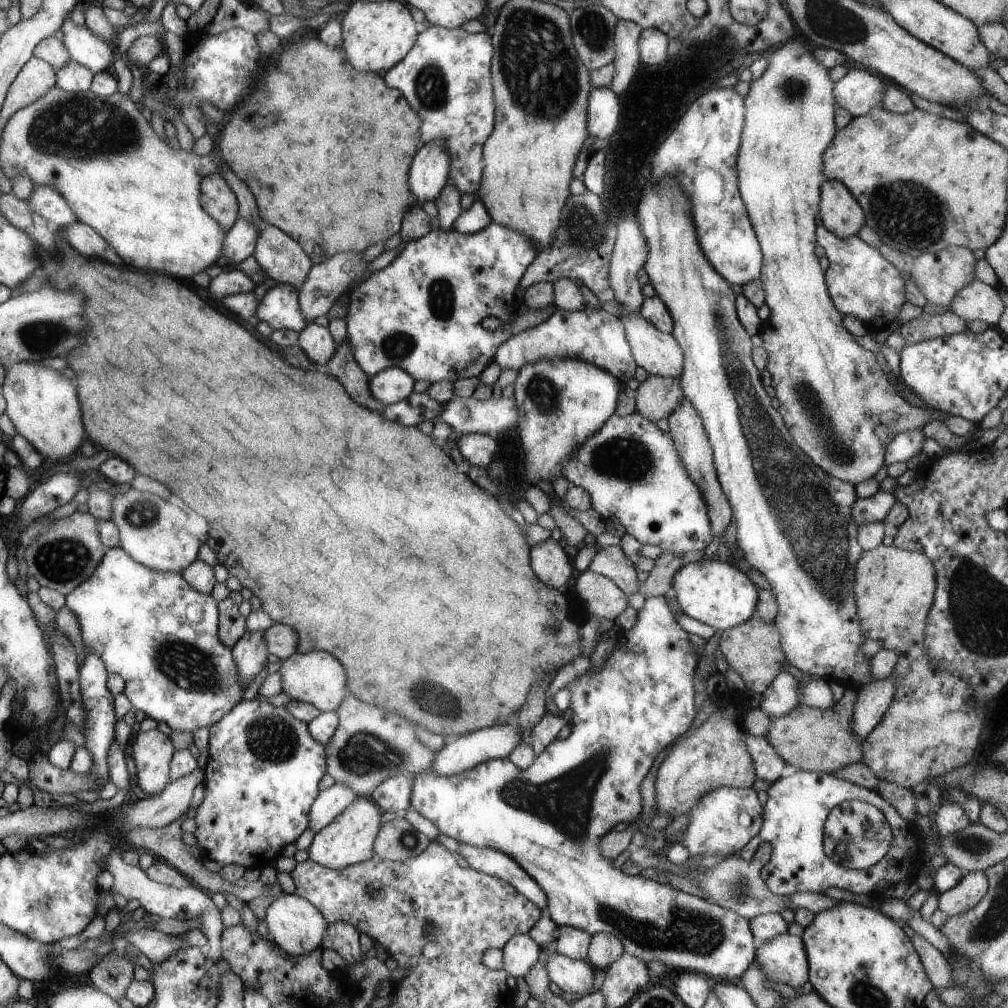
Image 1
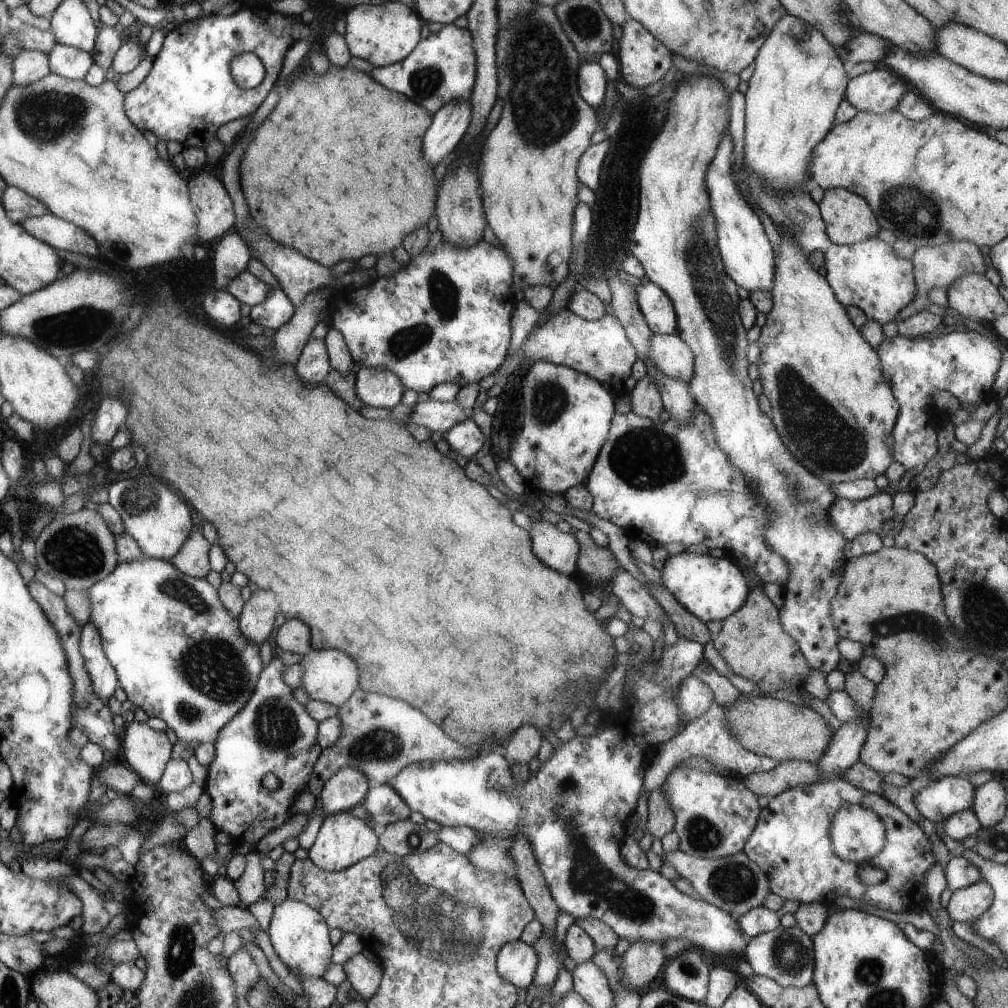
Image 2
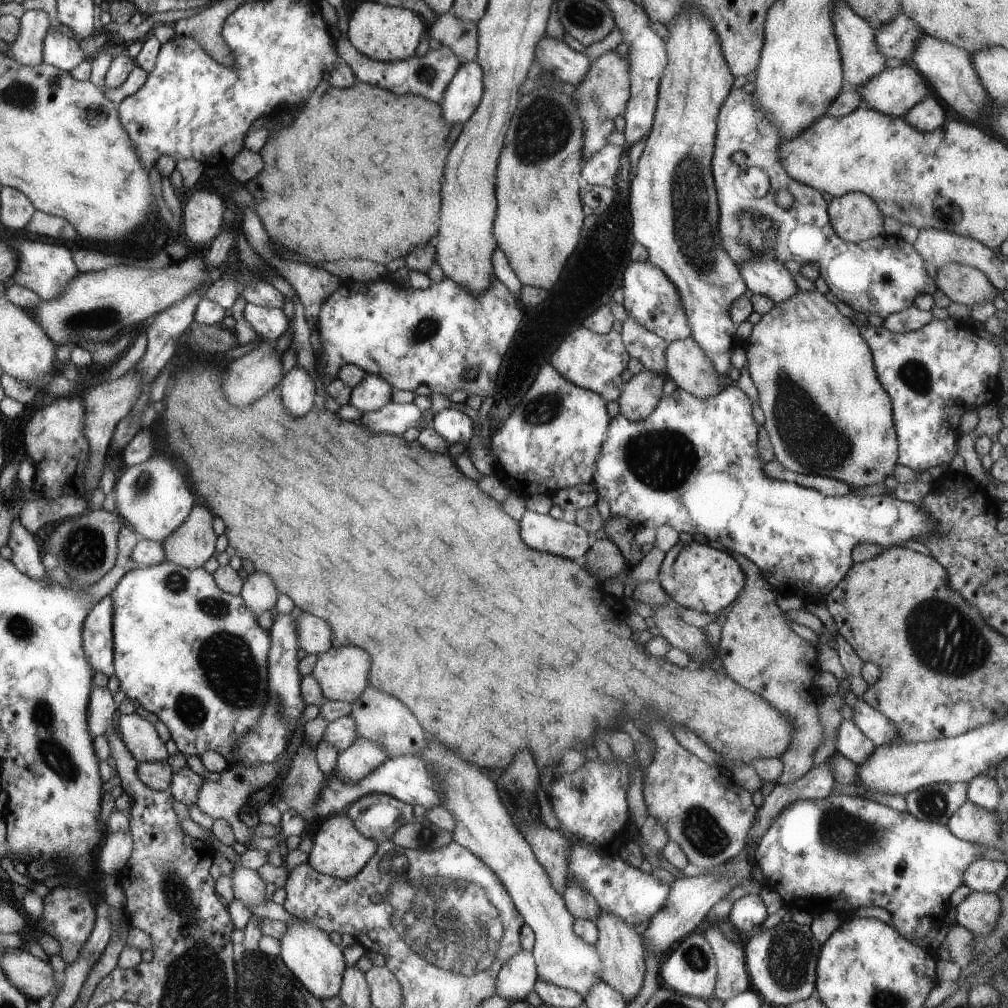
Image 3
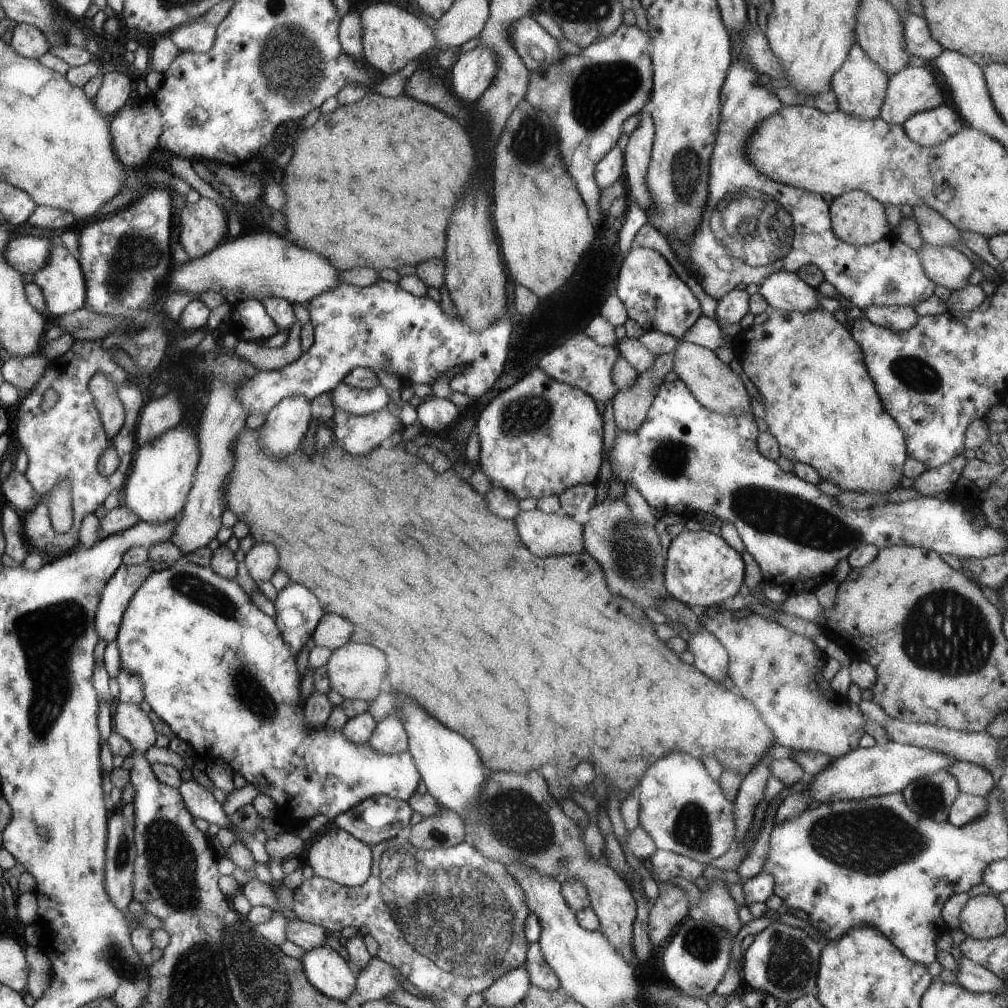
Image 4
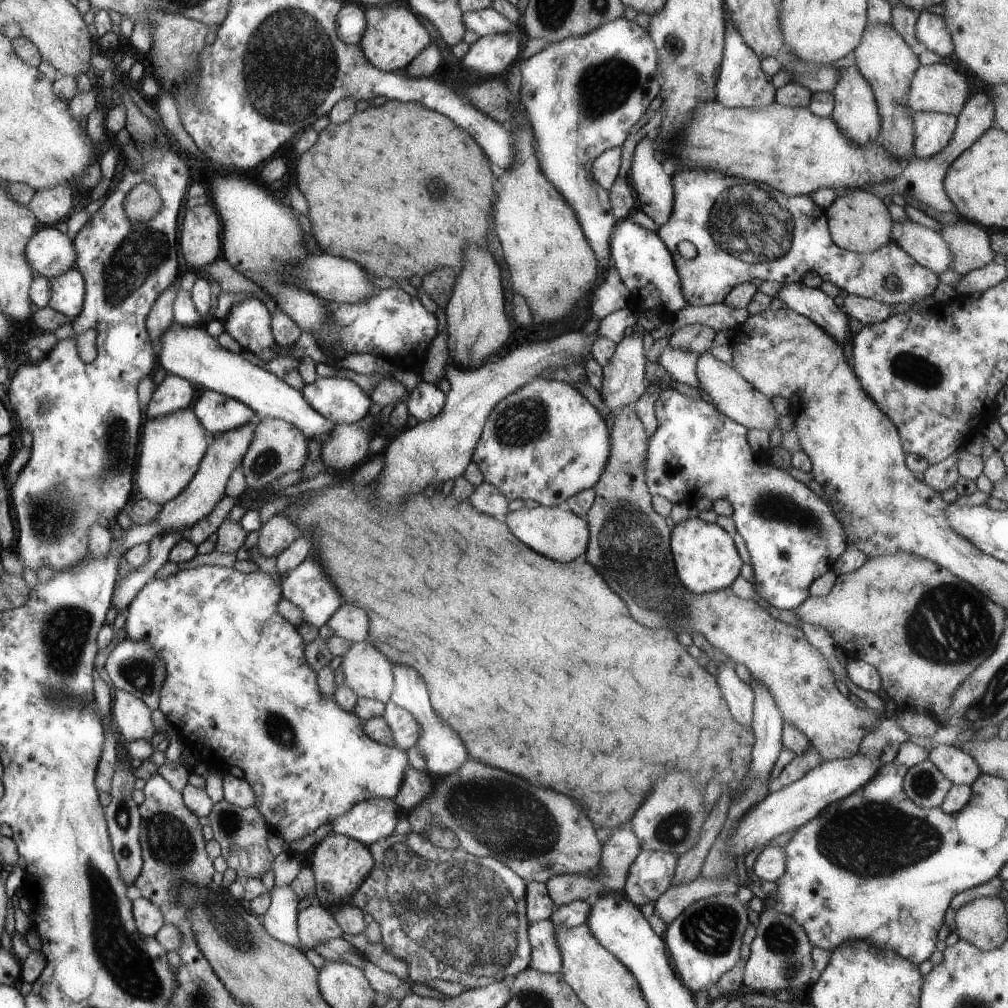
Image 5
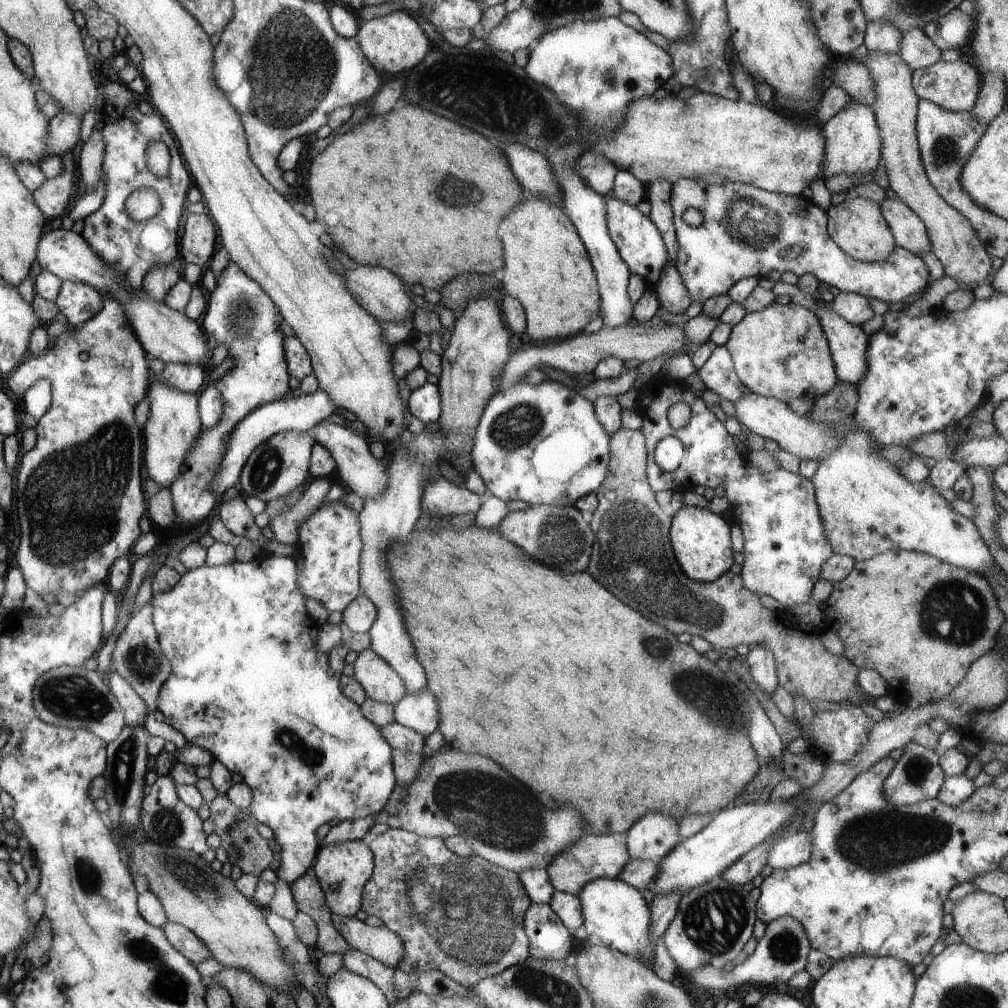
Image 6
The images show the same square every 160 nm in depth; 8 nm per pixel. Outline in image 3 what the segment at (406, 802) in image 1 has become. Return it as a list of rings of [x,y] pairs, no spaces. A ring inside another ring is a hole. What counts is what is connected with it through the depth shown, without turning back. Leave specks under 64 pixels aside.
[[[376,793],[358,799],[344,814],[353,820],[359,833],[372,840],[384,841],[394,836],[405,824],[417,822],[414,805]]]

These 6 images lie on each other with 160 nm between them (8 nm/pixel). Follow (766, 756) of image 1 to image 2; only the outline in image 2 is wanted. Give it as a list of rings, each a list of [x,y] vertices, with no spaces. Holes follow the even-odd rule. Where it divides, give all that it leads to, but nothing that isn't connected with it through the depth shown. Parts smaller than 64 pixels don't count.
[[[716,702],[706,709],[704,714],[689,722],[681,733],[674,735],[665,743],[659,744],[645,769],[644,790],[651,793],[653,790],[660,789],[671,768],[684,763],[690,757],[708,760],[718,769],[725,770],[725,773],[731,773],[739,778],[752,773],[768,772],[777,765],[777,762],[770,757],[763,757],[742,748],[739,738],[736,739],[731,734],[731,728],[728,729],[725,726],[723,708]]]

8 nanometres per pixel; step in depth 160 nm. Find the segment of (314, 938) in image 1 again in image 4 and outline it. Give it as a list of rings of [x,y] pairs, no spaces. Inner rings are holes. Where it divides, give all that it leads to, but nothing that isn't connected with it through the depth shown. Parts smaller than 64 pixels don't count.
[[[329,945],[306,952],[301,960],[314,988],[332,1000],[348,1003],[356,988],[357,979],[350,963]]]

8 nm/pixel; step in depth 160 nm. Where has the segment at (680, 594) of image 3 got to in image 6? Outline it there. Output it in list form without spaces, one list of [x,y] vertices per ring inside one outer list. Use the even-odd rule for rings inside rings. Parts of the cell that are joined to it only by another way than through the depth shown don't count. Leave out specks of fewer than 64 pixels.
[[[683,506],[678,512],[671,513],[672,522],[669,528],[669,537],[673,552],[680,568],[692,579],[698,582],[715,581],[725,572],[730,571],[734,564],[731,545],[731,525],[722,515],[710,509]]]

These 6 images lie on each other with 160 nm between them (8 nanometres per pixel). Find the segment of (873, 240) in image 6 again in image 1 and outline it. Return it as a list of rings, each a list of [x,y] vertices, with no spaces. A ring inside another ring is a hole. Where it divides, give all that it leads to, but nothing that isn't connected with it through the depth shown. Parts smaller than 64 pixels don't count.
[[[835,180],[821,184],[819,213],[822,226],[838,238],[857,236],[865,225],[864,209],[849,188]]]

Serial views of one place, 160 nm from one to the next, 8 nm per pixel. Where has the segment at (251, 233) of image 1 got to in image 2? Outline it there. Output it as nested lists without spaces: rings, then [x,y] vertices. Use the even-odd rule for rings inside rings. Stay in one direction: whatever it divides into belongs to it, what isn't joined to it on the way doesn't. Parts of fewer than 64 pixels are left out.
[[[237,232],[226,233],[216,244],[214,254],[215,287],[213,290],[226,290],[238,274],[246,271],[250,262],[250,250],[244,238]]]

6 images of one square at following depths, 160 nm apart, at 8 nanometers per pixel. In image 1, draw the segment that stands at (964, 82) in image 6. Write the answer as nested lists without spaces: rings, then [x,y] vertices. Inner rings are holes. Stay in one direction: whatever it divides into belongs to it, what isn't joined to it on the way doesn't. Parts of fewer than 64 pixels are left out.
[[[848,70],[847,74],[835,82],[836,106],[841,106],[853,117],[868,114],[874,107],[881,106],[887,83],[868,70]]]

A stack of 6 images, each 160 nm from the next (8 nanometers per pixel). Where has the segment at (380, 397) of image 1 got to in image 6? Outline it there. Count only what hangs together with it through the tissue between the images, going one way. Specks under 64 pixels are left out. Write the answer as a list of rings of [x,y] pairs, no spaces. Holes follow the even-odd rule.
[[[319,388],[313,393],[302,394],[298,398],[288,395],[286,398],[265,404],[262,407],[258,407],[256,411],[250,412],[233,431],[229,440],[229,448],[225,452],[223,462],[221,463],[221,470],[213,481],[213,489],[217,494],[217,500],[221,499],[222,495],[230,487],[235,486],[239,482],[238,477],[240,476],[240,472],[242,472],[246,460],[248,460],[248,457],[257,446],[260,446],[263,442],[267,442],[268,439],[279,432],[309,432],[315,425],[328,418],[331,414],[334,414],[336,409],[337,405],[330,400],[327,392]]]

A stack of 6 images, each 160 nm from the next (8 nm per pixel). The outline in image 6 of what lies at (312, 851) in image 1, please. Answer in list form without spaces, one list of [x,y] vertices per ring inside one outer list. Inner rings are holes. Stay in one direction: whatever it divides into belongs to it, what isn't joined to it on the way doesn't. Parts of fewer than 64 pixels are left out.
[[[345,841],[333,845],[322,845],[313,864],[313,869],[324,891],[330,914],[354,918],[362,909],[365,884],[369,882],[374,870],[374,855],[369,844],[364,841]]]

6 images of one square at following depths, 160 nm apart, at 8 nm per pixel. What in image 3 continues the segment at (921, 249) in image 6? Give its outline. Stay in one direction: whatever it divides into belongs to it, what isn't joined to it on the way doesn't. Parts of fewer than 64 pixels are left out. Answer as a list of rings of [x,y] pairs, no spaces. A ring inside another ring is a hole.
[[[962,263],[945,264],[937,269],[935,283],[951,302],[967,307],[982,301],[992,302],[997,291],[981,270]]]

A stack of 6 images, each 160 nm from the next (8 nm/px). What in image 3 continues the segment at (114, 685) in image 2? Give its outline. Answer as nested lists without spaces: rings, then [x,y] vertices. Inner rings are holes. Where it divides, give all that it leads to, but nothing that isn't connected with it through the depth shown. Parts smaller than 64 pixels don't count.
[[[111,594],[101,598],[89,612],[84,628],[85,652],[95,671],[114,675],[114,604]]]

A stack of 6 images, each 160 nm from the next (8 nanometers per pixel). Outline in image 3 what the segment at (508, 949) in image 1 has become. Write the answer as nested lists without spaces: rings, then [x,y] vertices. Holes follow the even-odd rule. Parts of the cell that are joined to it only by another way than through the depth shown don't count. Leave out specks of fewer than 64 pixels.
[[[522,950],[498,972],[497,994],[508,1002],[532,999],[538,977],[533,953]]]

